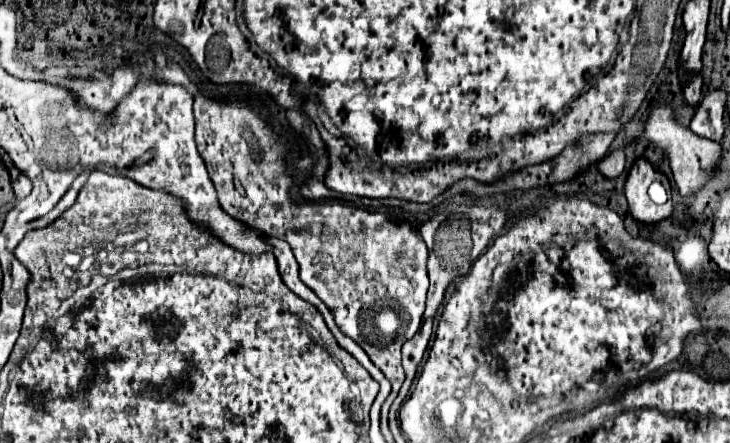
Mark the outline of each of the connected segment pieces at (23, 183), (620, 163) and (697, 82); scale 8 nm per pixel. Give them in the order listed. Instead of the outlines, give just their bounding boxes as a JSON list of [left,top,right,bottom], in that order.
[[8,166,32,200],[598,150,624,178],[684,76,702,108]]

